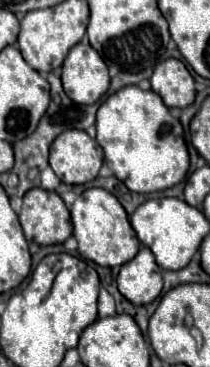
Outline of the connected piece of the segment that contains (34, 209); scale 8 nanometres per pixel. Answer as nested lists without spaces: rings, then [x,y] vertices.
[[[33,188],[23,196],[19,220],[25,238],[41,246],[63,244],[73,232],[65,202],[57,196],[57,192],[47,192],[43,188]]]

